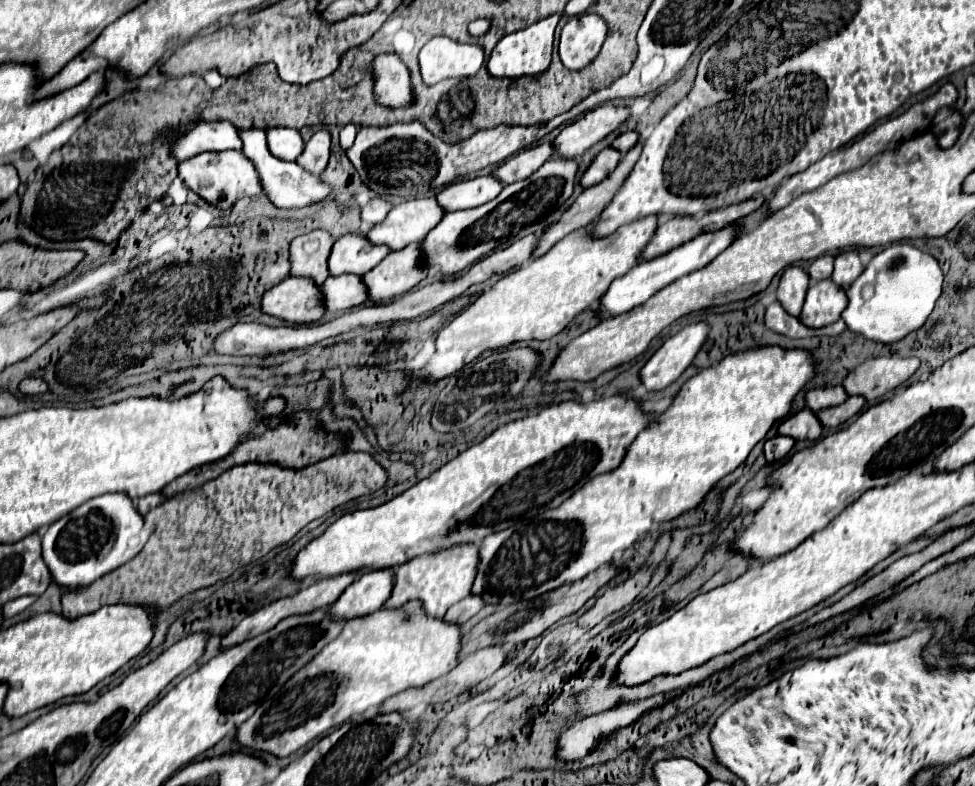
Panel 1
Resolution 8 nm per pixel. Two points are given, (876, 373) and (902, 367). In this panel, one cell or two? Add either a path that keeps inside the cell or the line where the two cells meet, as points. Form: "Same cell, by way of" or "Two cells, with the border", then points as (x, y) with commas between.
Same cell, by way of (880, 368)

